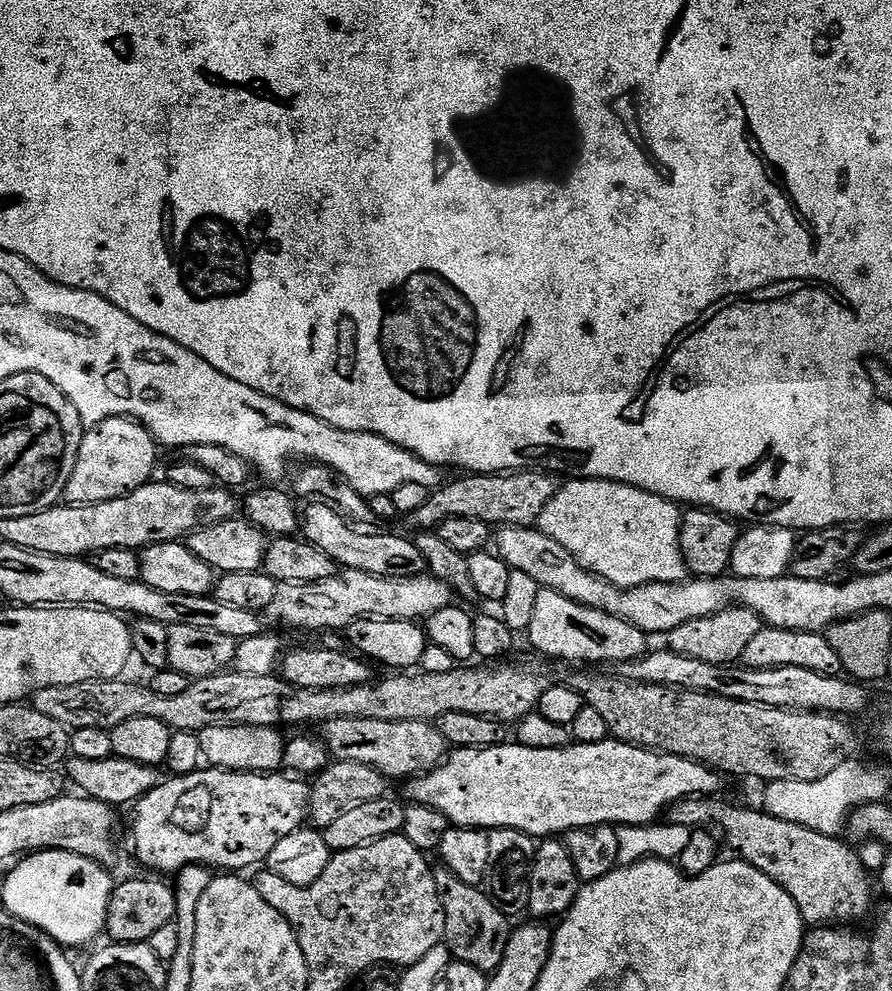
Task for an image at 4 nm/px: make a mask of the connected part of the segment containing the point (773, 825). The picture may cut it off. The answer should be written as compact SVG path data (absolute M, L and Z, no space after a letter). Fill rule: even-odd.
M691 796L674 802L668 807L667 823L691 830L707 830L723 843L725 840L732 851L729 853L762 870L766 878L778 882L778 886L794 898L794 906L798 906L805 925L844 926L867 914L872 904L872 888L868 885L870 873L851 843L820 834L798 821L774 817L759 807L739 808L716 799L720 798Z

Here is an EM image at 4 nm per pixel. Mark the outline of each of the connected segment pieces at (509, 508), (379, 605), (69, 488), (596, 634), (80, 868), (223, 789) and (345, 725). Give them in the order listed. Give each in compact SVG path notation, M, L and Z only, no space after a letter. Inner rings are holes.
M521 470L518 472L481 472L461 475L461 480L441 483L428 501L410 514L413 529L435 530L450 518L474 518L490 526L530 528L539 521L546 502L554 498L558 480L551 472Z
M346 568L322 582L277 583L274 598L266 609L266 620L269 625L285 624L288 628L340 628L340 630L347 630L351 624L359 620L410 620L416 622L438 610L449 607L453 600L452 589L447 584L435 580L431 574L395 580L394 578L366 574L362 570Z
M111 416L102 422L91 425L85 431L82 442L78 446L78 458L74 462L74 470L64 487L62 497L65 504L97 504L110 502L114 498L122 498L127 492L141 488L153 479L152 471L156 468L156 439L150 435L136 420L126 416Z
M541 588L538 594L526 639L544 656L553 656L556 660L585 660L588 664L637 660L650 648L649 637L630 621L606 614L600 608L570 602L570 598L562 598L562 594L549 588Z
M59 850L25 855L4 880L2 902L10 914L41 928L65 949L80 948L105 931L114 879L105 865L85 856Z
M204 766L198 772L165 779L136 801L128 844L146 867L160 872L175 874L191 864L203 864L209 870L240 874L243 868L263 865L286 834L302 827L311 793L307 779L283 771L226 772Z
M334 718L323 721L322 728L324 747L333 761L353 760L399 782L431 772L444 763L450 751L435 723L426 720L386 722L374 718Z

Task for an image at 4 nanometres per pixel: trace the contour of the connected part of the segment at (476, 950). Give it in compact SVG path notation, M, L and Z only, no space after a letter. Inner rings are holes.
M443 866L437 867L435 873L438 898L444 905L446 918L444 943L448 945L451 959L474 966L486 974L498 970L502 954L506 954L506 942L510 935L509 917L504 915L503 910L493 902L483 887L466 886L462 878L458 878Z

